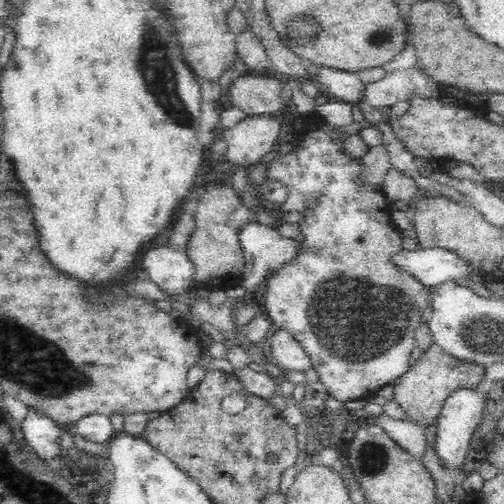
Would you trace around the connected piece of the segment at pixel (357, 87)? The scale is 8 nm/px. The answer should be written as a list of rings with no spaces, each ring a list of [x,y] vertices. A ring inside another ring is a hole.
[[[322,67],[318,72],[318,82],[324,86],[324,90],[343,102],[357,104],[362,99],[364,82],[360,80],[358,71],[348,72],[328,67]]]

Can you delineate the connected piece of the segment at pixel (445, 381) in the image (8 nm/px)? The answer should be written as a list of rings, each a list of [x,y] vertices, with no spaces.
[[[435,342],[428,345],[408,372],[395,380],[392,398],[408,413],[411,421],[429,427],[439,418],[446,399],[459,388],[478,387],[485,378],[484,367],[474,362],[462,362],[446,354]]]

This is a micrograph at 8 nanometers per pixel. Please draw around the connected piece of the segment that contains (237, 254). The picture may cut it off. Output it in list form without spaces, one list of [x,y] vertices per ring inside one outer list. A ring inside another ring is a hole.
[[[208,185],[202,196],[196,200],[197,205],[193,209],[193,216],[195,217],[195,229],[190,240],[186,243],[185,252],[189,256],[189,259],[194,263],[194,282],[216,282],[216,286],[220,284],[226,284],[228,278],[230,278],[230,266],[242,266],[244,262],[244,253],[239,241],[239,228],[242,225],[249,222],[256,222],[256,214],[250,212],[242,200],[238,198],[236,190],[232,188],[226,188],[226,186],[214,186]]]

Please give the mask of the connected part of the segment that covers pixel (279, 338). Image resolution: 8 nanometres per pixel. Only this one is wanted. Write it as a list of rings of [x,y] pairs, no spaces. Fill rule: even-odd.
[[[274,329],[268,337],[272,356],[276,364],[283,370],[306,371],[311,370],[311,360],[302,345],[284,329]]]

